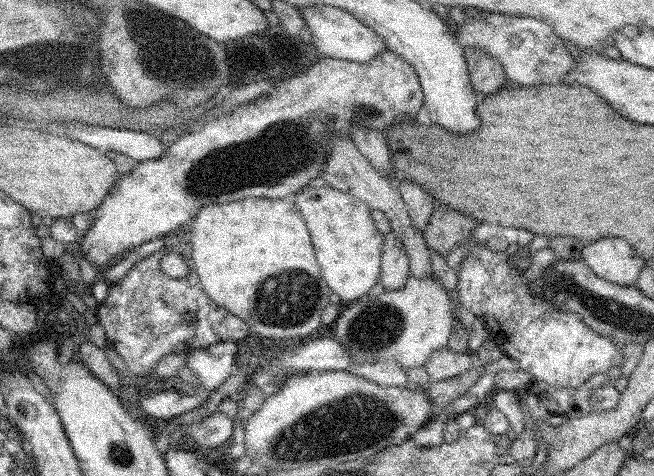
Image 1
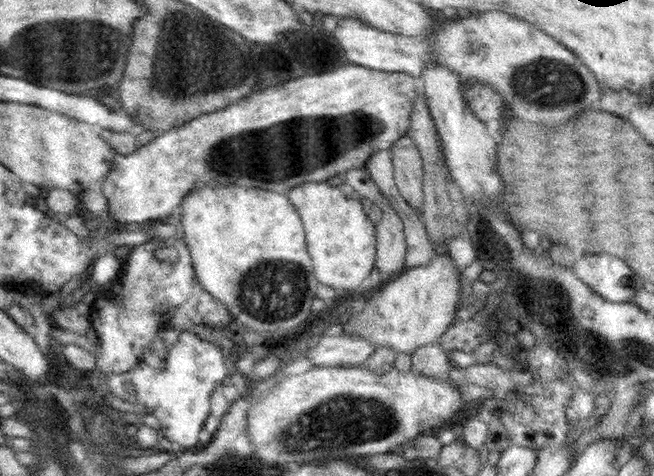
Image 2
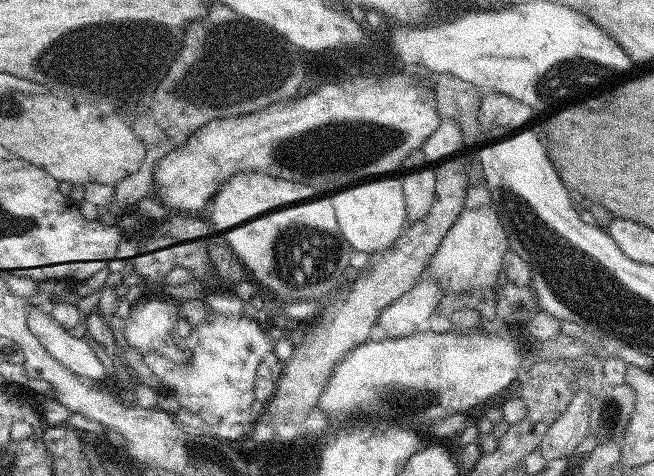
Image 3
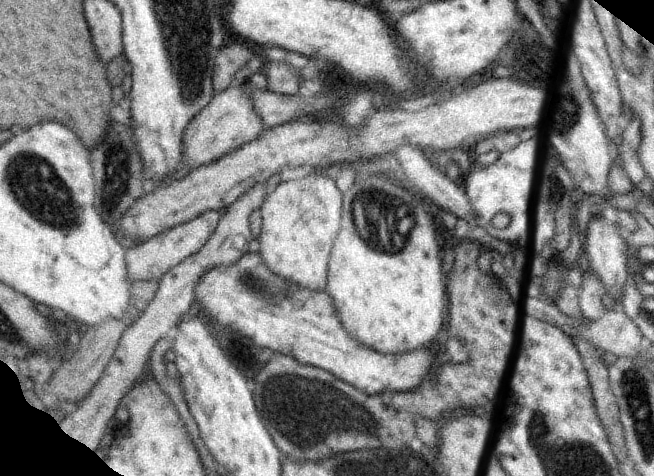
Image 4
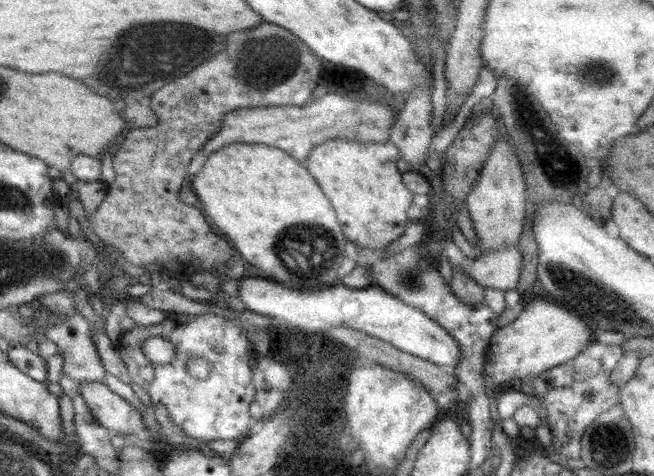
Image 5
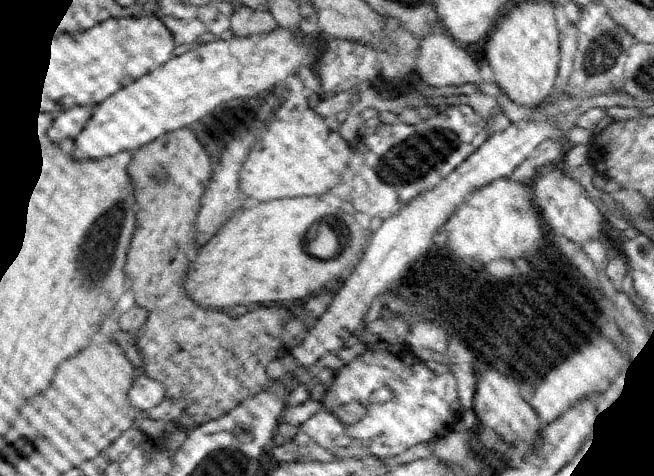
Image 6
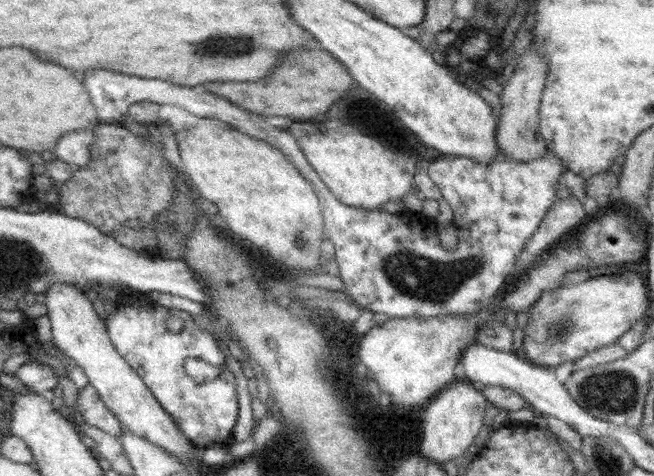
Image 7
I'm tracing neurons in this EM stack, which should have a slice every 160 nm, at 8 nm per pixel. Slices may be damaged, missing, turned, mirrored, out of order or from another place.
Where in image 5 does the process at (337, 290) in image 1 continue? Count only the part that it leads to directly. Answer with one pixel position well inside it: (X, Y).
(370, 202)

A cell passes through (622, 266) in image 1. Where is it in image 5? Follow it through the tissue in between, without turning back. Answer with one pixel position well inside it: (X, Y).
(636, 227)

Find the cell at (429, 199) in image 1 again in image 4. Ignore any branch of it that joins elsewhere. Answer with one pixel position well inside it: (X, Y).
(150, 259)

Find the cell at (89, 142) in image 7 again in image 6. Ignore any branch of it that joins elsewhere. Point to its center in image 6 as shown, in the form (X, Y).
(147, 391)

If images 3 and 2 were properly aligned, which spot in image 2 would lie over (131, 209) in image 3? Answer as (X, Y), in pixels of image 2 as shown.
(93, 210)

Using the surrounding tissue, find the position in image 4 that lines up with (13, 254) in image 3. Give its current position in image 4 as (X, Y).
(577, 409)

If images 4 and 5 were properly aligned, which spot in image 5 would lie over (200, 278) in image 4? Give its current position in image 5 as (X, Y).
(408, 101)

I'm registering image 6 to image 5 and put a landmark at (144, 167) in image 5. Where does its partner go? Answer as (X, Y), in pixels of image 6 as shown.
(183, 342)

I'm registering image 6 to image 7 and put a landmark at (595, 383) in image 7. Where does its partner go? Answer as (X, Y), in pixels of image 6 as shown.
(589, 50)

